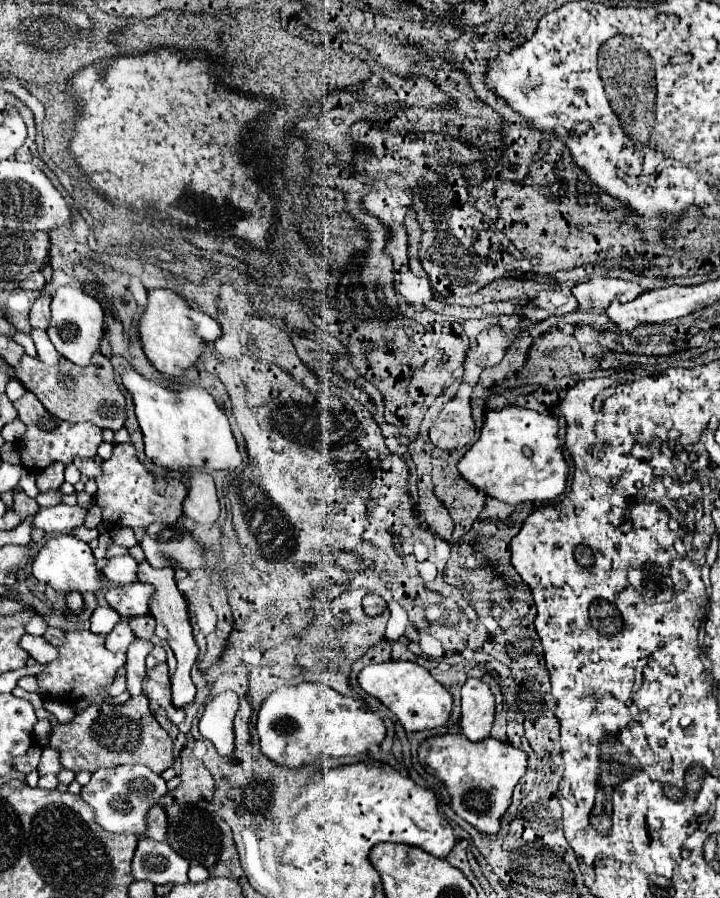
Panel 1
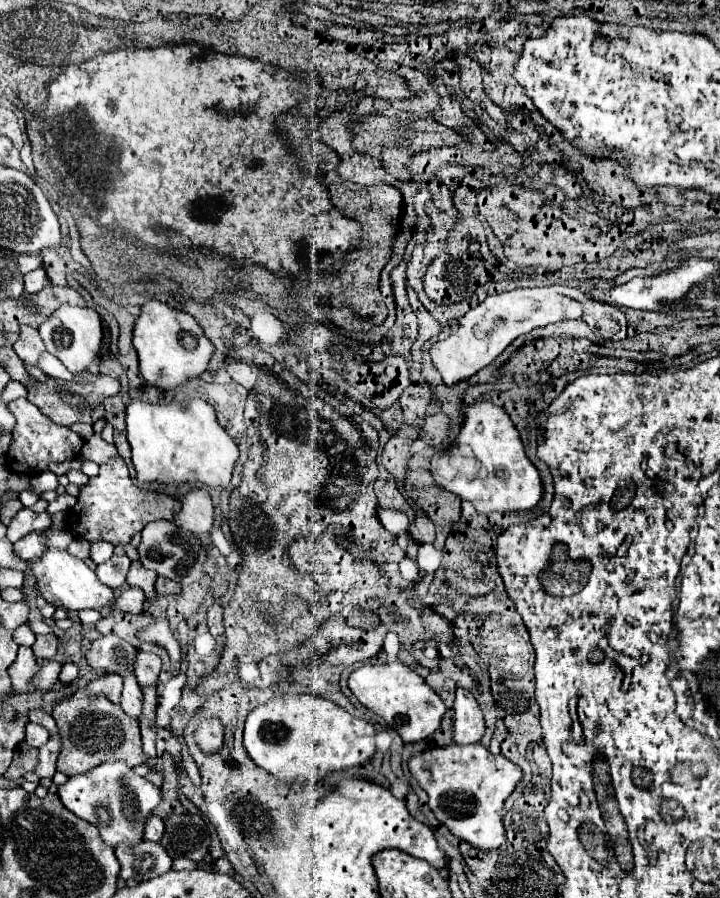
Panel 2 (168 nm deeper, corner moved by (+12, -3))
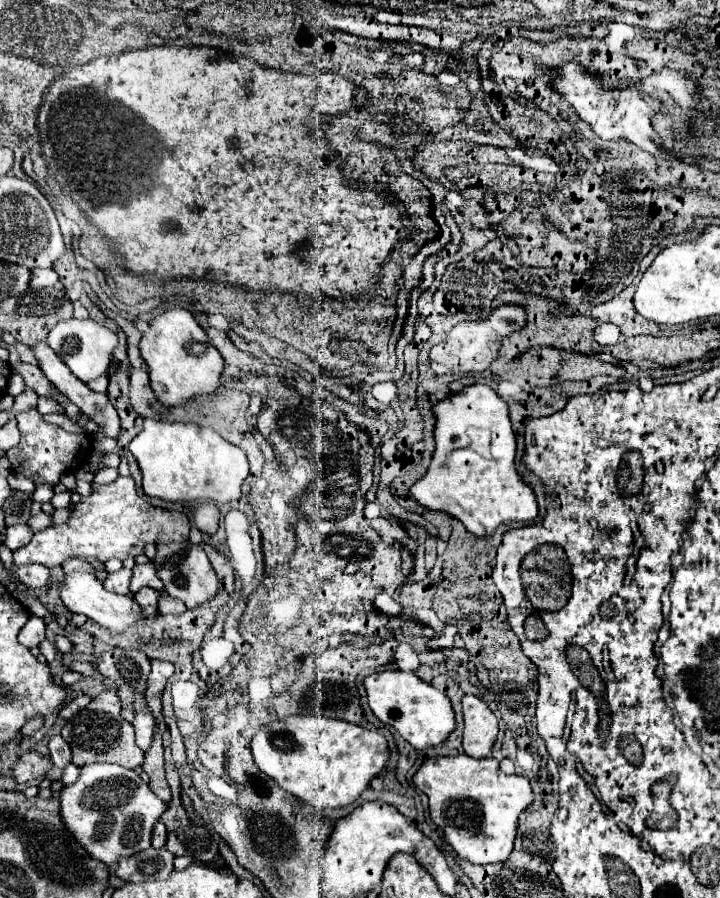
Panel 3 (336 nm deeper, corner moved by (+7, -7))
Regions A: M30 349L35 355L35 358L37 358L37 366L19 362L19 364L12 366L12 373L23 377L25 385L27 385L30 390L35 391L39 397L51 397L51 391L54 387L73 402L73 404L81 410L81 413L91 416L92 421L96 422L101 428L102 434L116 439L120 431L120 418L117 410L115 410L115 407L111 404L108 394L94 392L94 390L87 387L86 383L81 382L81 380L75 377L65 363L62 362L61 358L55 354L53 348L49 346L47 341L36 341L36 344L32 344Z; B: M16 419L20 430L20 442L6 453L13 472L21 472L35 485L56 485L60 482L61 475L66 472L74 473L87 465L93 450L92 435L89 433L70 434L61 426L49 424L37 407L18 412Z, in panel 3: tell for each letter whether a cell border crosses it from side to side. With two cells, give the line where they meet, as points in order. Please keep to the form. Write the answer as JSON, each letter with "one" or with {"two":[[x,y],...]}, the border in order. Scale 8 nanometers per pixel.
{"A":{"two":[[38,365],[39,369],[53,386]]},"B":"one"}

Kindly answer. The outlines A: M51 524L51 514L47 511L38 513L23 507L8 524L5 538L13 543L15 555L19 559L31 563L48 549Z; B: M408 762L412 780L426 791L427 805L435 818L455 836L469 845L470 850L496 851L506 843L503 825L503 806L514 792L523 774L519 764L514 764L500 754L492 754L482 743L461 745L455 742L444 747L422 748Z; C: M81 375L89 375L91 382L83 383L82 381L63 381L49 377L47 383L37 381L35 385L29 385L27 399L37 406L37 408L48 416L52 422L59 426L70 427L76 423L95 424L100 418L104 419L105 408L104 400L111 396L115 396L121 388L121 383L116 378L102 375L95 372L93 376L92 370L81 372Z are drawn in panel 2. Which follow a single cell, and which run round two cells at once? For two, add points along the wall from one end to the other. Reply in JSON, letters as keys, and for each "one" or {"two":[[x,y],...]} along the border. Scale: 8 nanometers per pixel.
{"A":{"two":[[49,530],[31,531],[12,542]]},"B":"one","C":"one"}

